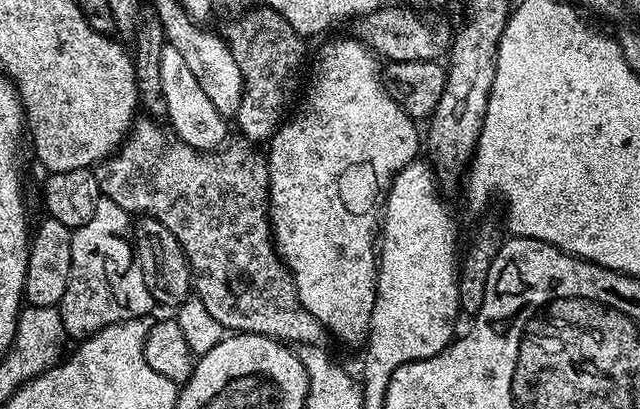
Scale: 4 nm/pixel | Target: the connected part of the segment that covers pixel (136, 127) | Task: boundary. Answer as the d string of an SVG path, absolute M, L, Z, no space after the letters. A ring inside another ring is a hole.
M147 115L141 116L141 118L141 121L140 118L133 120L128 136L124 138L120 148L111 157L105 157L99 165L95 166L94 172L98 179L98 187L101 194L111 199L114 203L118 203L118 207L122 207L129 215L143 215L158 219L158 223L162 223L166 227L166 231L170 231L170 235L174 235L174 239L178 239L178 243L188 260L188 265L192 268L195 296L200 297L207 311L210 311L214 319L218 321L225 331L260 333L264 337L274 337L276 340L285 343L297 341L300 347L319 346L321 344L320 340L326 337L324 325L318 323L318 319L314 319L314 315L310 315L310 311L306 311L306 307L302 307L302 303L298 299L298 291L292 278L292 272L284 266L284 260L276 252L276 242L272 239L272 222L268 204L267 156L261 150L259 153L256 150L259 148L253 142L245 139L237 139L238 141L229 140L223 147L211 151L195 149L190 147L190 143L186 143L176 133L172 132L171 128L161 124L159 120Z

